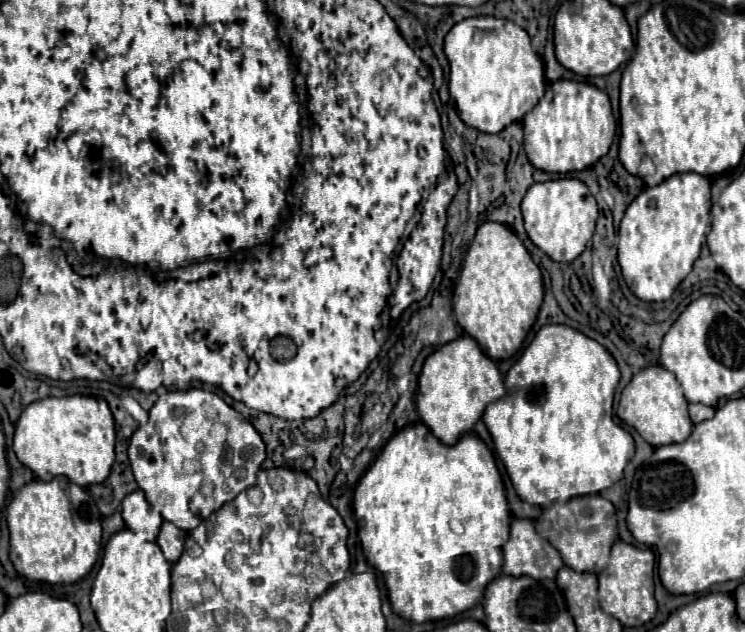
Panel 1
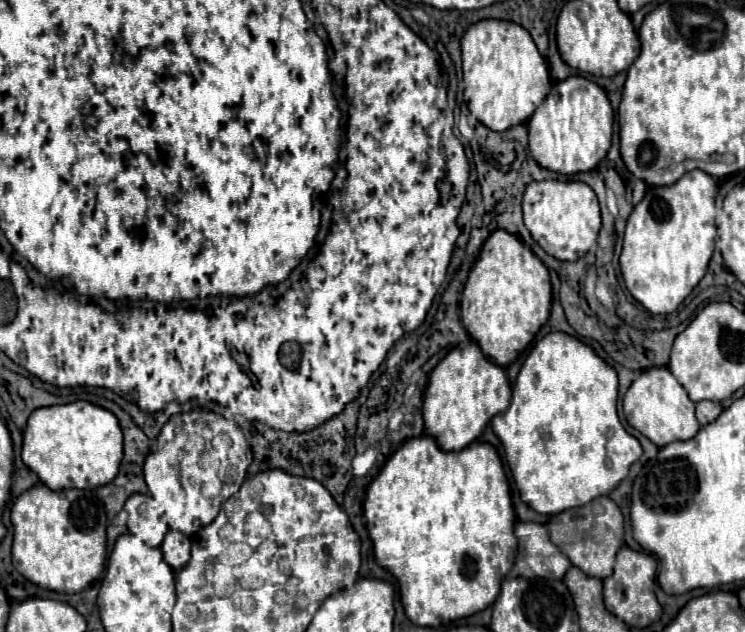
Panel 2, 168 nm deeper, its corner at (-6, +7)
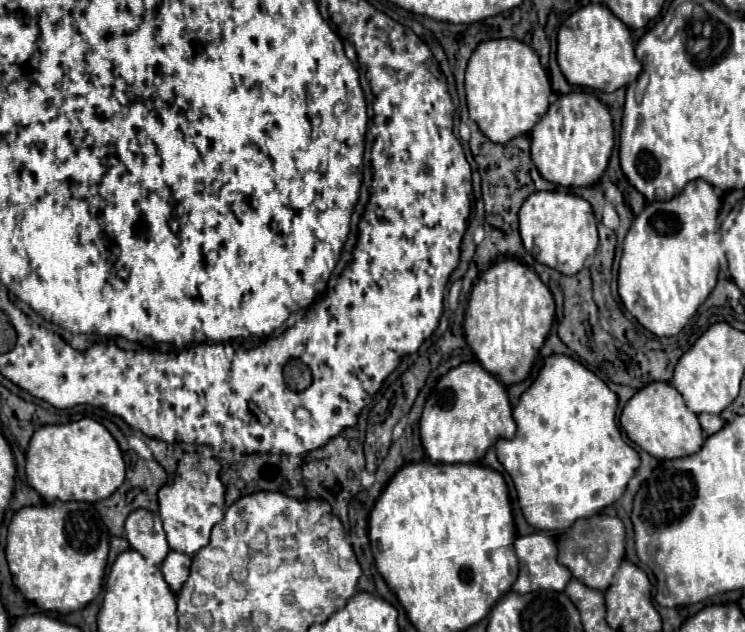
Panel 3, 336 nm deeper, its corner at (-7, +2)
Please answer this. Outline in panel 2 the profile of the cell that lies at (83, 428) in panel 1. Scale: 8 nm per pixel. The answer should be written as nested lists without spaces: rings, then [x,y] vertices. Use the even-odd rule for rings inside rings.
[[[89,401],[39,407],[23,429],[23,461],[49,489],[95,489],[115,479],[123,459],[117,417]]]

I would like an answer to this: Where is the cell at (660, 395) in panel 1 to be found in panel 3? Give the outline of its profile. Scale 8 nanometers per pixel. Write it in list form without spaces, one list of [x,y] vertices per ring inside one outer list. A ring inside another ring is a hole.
[[[652,382],[640,388],[624,406],[620,424],[632,442],[636,442],[642,450],[646,450],[658,460],[696,454],[704,444],[702,428],[696,414],[688,410],[680,392],[668,382]]]

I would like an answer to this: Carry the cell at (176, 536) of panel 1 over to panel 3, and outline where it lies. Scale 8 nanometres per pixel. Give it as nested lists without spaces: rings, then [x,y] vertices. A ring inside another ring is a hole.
[[[172,550],[166,556],[166,560],[162,562],[162,574],[164,574],[164,580],[170,586],[170,590],[176,594],[182,588],[182,584],[188,580],[188,574],[190,574],[190,556]]]

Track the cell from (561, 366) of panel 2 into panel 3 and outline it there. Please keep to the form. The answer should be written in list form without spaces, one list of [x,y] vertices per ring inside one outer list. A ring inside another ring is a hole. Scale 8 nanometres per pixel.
[[[552,354],[544,360],[544,366],[538,374],[538,378],[532,382],[532,386],[520,396],[520,402],[518,406],[514,408],[514,422],[518,426],[516,430],[516,436],[512,440],[504,440],[500,438],[496,442],[496,454],[498,454],[498,460],[500,464],[504,466],[504,470],[510,474],[512,482],[514,482],[514,488],[516,488],[516,494],[518,494],[518,504],[522,508],[522,514],[524,518],[528,520],[530,526],[538,528],[538,530],[568,530],[576,520],[580,518],[590,518],[594,514],[598,514],[600,510],[604,510],[606,506],[614,504],[626,490],[626,484],[628,480],[634,476],[636,468],[640,466],[640,456],[634,448],[630,448],[624,440],[622,440],[622,434],[616,426],[616,406],[618,406],[618,398],[616,394],[590,370],[586,370],[580,362],[572,360],[570,356],[562,356],[562,354]]]

